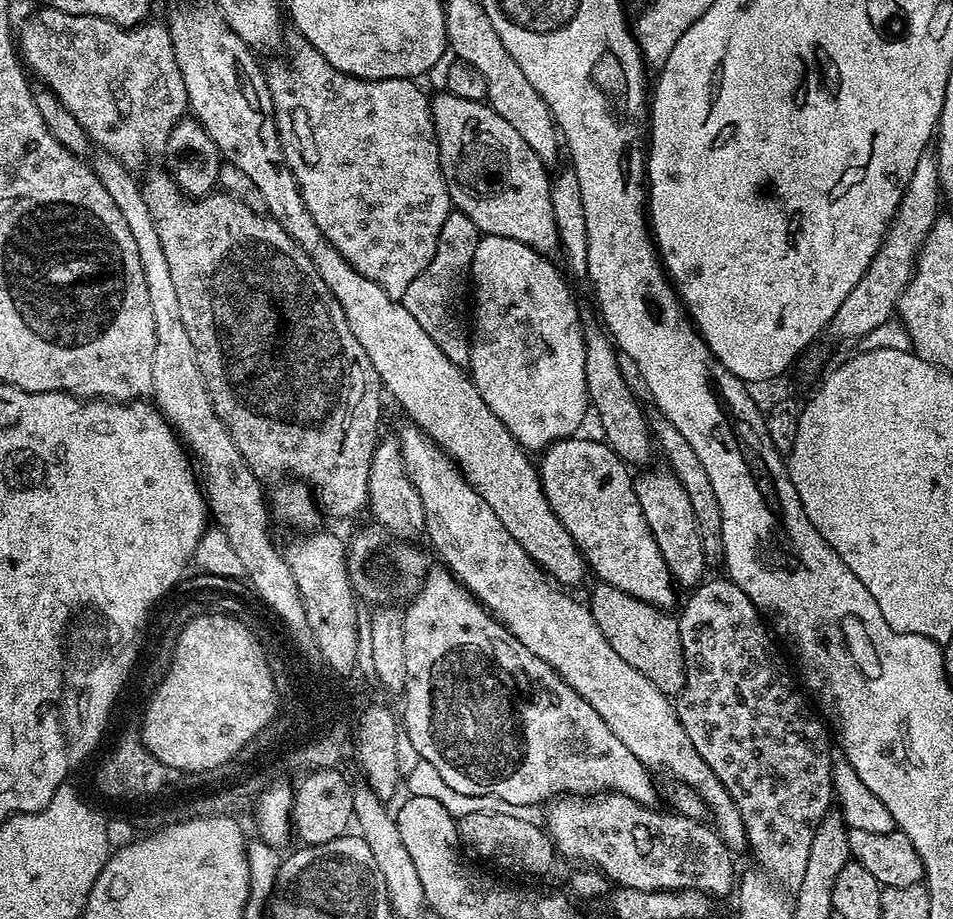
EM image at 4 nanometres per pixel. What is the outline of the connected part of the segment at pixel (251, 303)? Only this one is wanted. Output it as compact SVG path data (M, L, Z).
M159 171L150 173L142 180L146 206L150 210L150 218L154 220L158 239L162 242L166 263L170 266L170 279L174 281L174 290L178 294L178 303L182 310L182 323L190 334L190 342L194 342L196 365L198 370L202 370L202 378L206 382L206 390L210 394L214 410L218 418L222 418L226 430L232 436L234 446L238 446L241 458L262 482L284 482L289 478L303 482L309 489L314 490L317 505L327 515L329 512L332 516L356 516L360 511L364 512L368 507L367 479L370 475L370 458L381 435L382 385L366 350L362 350L362 342L354 338L342 306L336 301L334 294L330 294L330 286L326 286L326 282L318 278L318 270L314 270L314 262L310 262L302 246L298 246L298 242L294 242L294 238L290 238L290 234L286 234L286 230L282 230L282 226L278 226L278 222L271 216L250 210L249 206L220 190L199 199L186 198L167 171Z

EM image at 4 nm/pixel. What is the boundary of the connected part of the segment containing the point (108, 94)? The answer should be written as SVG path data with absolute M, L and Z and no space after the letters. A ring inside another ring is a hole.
M43 6L37 8L37 12L21 26L20 32L18 28L18 52L26 65L27 71L33 77L36 75L40 79L39 83L51 90L62 102L62 106L66 106L66 110L74 118L78 118L78 122L88 133L88 139L93 145L101 144L104 147L101 149L107 155L113 156L115 160L119 160L125 168L137 170L136 168L142 167L147 162L148 156L154 155L155 152L156 155L163 153L166 142L170 138L170 130L174 130L177 122L185 119L186 113L189 111L186 82L182 82L182 70L178 70L178 58L174 58L174 46L167 27L163 23L152 24L153 22L145 22L136 24L133 28L123 28L106 18L87 16L86 14L66 14L57 8L45 8Z

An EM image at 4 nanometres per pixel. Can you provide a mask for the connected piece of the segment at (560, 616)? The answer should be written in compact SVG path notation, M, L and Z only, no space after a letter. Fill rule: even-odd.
M406 424L396 437L400 442L405 472L418 492L418 497L422 498L422 509L425 510L423 531L428 534L429 542L436 547L437 554L445 560L441 561L448 571L495 619L510 630L510 634L514 634L514 638L518 638L518 642L522 642L522 646L526 646L526 650L530 650L530 654L545 660L582 699L590 702L594 710L598 710L602 722L606 722L606 726L610 726L610 730L618 734L622 746L626 746L626 750L630 750L634 758L638 758L652 770L665 768L671 779L694 789L710 820L712 816L714 830L720 835L720 841L728 847L729 852L739 854L740 851L745 851L748 848L748 835L742 822L742 814L734 798L730 798L726 786L722 786L718 774L714 774L706 758L702 758L702 754L694 750L694 742L690 742L690 734L686 734L678 718L675 703L637 668L630 666L630 662L625 662L618 658L618 654L614 654L614 646L606 642L602 630L598 630L598 622L594 622L591 607L587 603L579 604L574 597L567 596L564 593L567 591L557 587L544 569L528 557L526 550L522 550L522 546L518 546L514 538L510 538L510 530L506 530L506 526L498 522L498 514L494 514L494 510L490 510L490 506L486 506L483 498L476 493L474 486L470 486L458 465L427 434L413 424Z

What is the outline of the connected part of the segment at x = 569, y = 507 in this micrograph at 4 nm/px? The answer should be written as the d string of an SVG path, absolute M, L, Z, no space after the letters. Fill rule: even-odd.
M583 436L568 437L559 440L545 449L538 462L538 471L542 490L550 502L550 510L566 526L570 538L584 555L585 565L597 572L599 579L605 584L614 586L634 598L655 608L675 609L677 585L672 579L670 570L658 550L658 542L654 542L654 534L650 534L650 526L646 526L646 514L642 514L642 506L638 506L638 494L634 494L632 485L634 476L629 465L618 458L609 445L602 440L590 440Z

